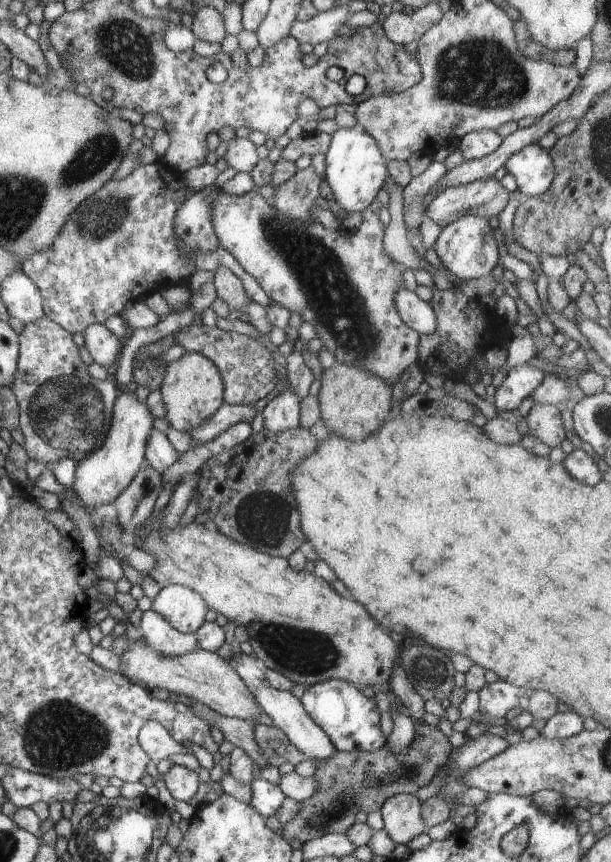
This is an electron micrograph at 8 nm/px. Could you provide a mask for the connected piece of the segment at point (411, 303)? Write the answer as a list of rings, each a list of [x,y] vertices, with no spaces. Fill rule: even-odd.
[[[404,281],[400,282],[394,300],[398,315],[406,326],[418,332],[419,336],[433,335],[437,322],[432,306],[423,302],[415,292],[408,290]]]

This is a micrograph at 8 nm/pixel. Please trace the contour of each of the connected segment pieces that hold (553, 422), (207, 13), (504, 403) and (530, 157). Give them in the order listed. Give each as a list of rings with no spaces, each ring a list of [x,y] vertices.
[[[535,404],[526,418],[529,434],[553,449],[560,447],[566,439],[561,409],[562,406],[554,404]]]
[[[212,6],[200,8],[192,14],[194,21],[190,28],[194,37],[209,43],[222,43],[226,37],[226,28],[222,14]]]
[[[526,363],[512,367],[491,398],[494,407],[507,411],[518,409],[522,402],[542,384],[546,375],[542,370]]]
[[[537,143],[522,148],[508,158],[507,174],[512,174],[523,198],[540,196],[552,185],[555,167],[549,152]]]

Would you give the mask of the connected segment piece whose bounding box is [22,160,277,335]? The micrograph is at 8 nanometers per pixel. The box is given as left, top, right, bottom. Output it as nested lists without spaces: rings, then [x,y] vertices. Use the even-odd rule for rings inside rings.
[[[157,160],[153,164],[136,167],[129,176],[120,181],[109,181],[90,198],[80,202],[78,208],[64,222],[60,234],[54,238],[50,248],[34,252],[23,261],[23,274],[36,284],[42,294],[45,316],[72,335],[83,334],[88,326],[105,324],[110,316],[119,315],[128,302],[145,300],[164,287],[186,283],[198,270],[215,272],[223,265],[230,267],[242,280],[248,299],[264,308],[276,305],[258,282],[240,267],[222,246],[212,252],[188,250],[174,234],[174,220],[178,208],[193,192],[182,174]]]

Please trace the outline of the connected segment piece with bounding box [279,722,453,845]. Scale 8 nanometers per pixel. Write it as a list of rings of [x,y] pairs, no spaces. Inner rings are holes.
[[[415,722],[416,734],[410,748],[400,752],[390,752],[388,746],[382,746],[374,752],[336,751],[328,760],[316,763],[314,778],[320,784],[320,790],[308,800],[302,802],[300,814],[284,825],[279,834],[304,845],[314,839],[330,833],[345,833],[356,823],[356,814],[379,812],[384,802],[399,793],[417,794],[419,788],[427,787],[441,768],[448,764],[448,756],[453,746],[441,730],[425,722]]]

